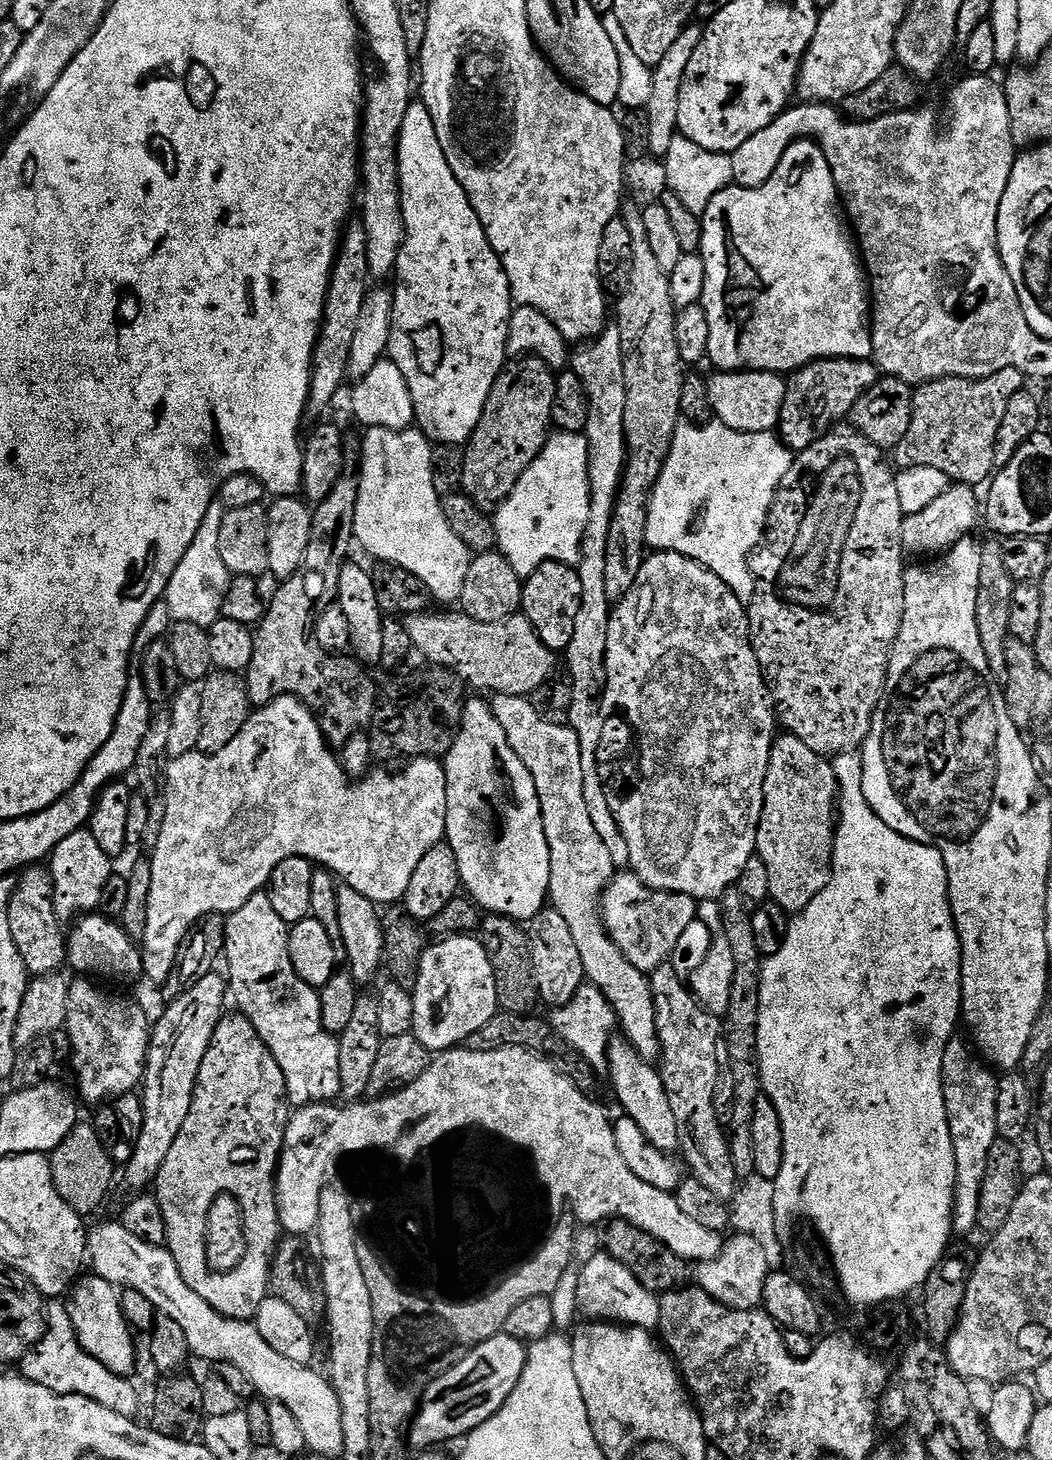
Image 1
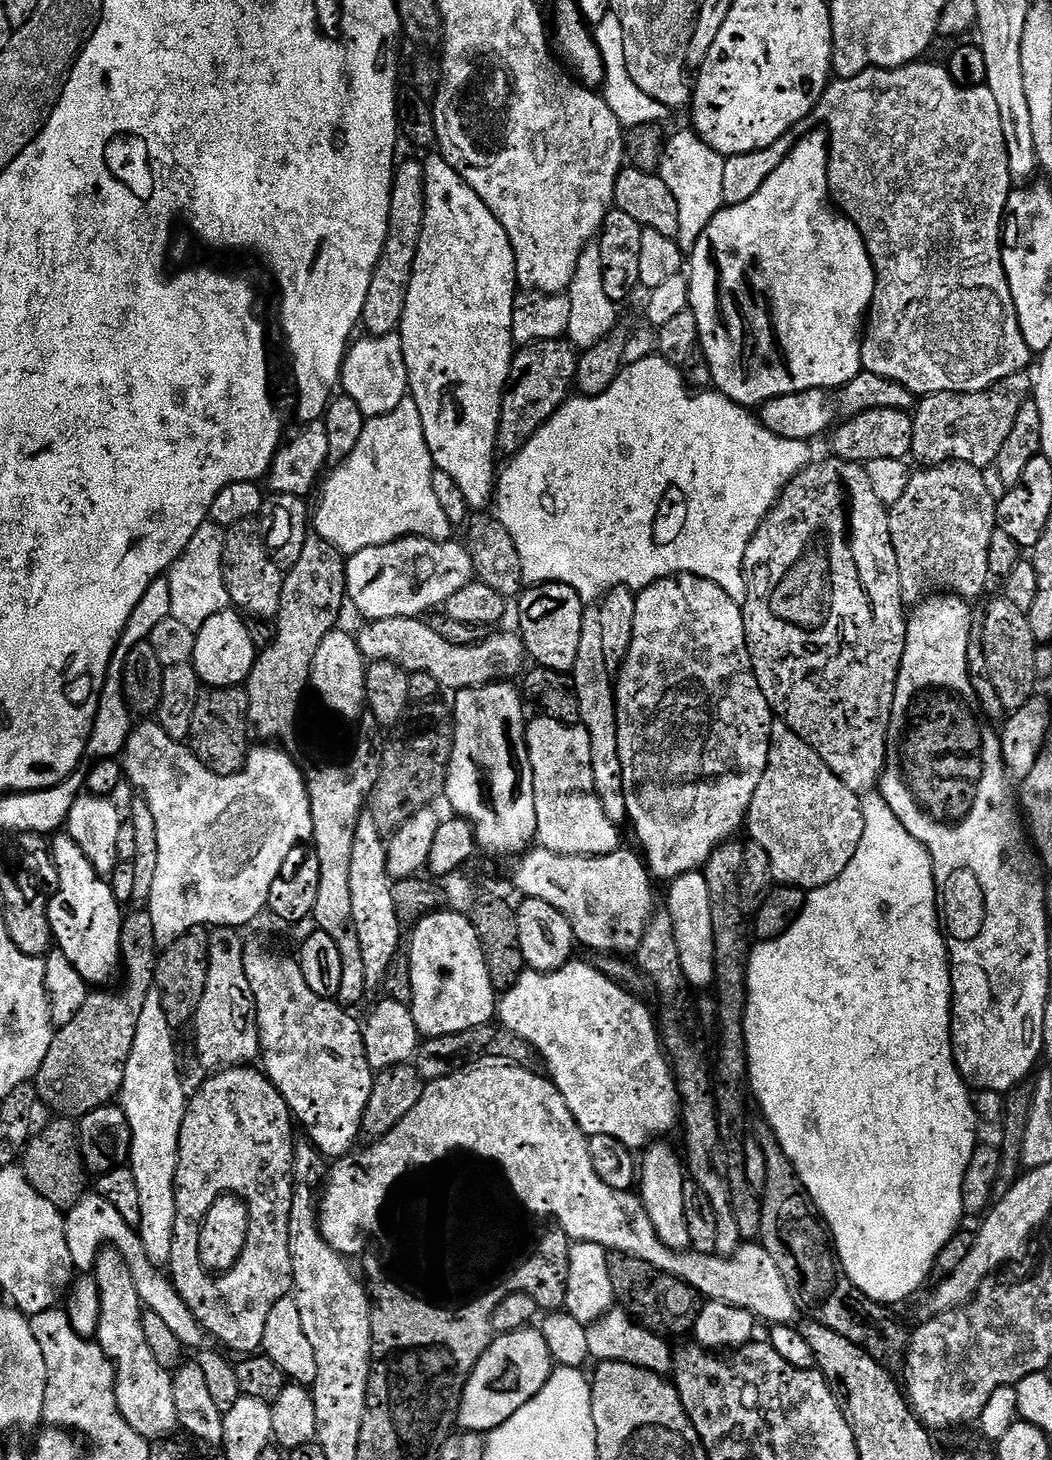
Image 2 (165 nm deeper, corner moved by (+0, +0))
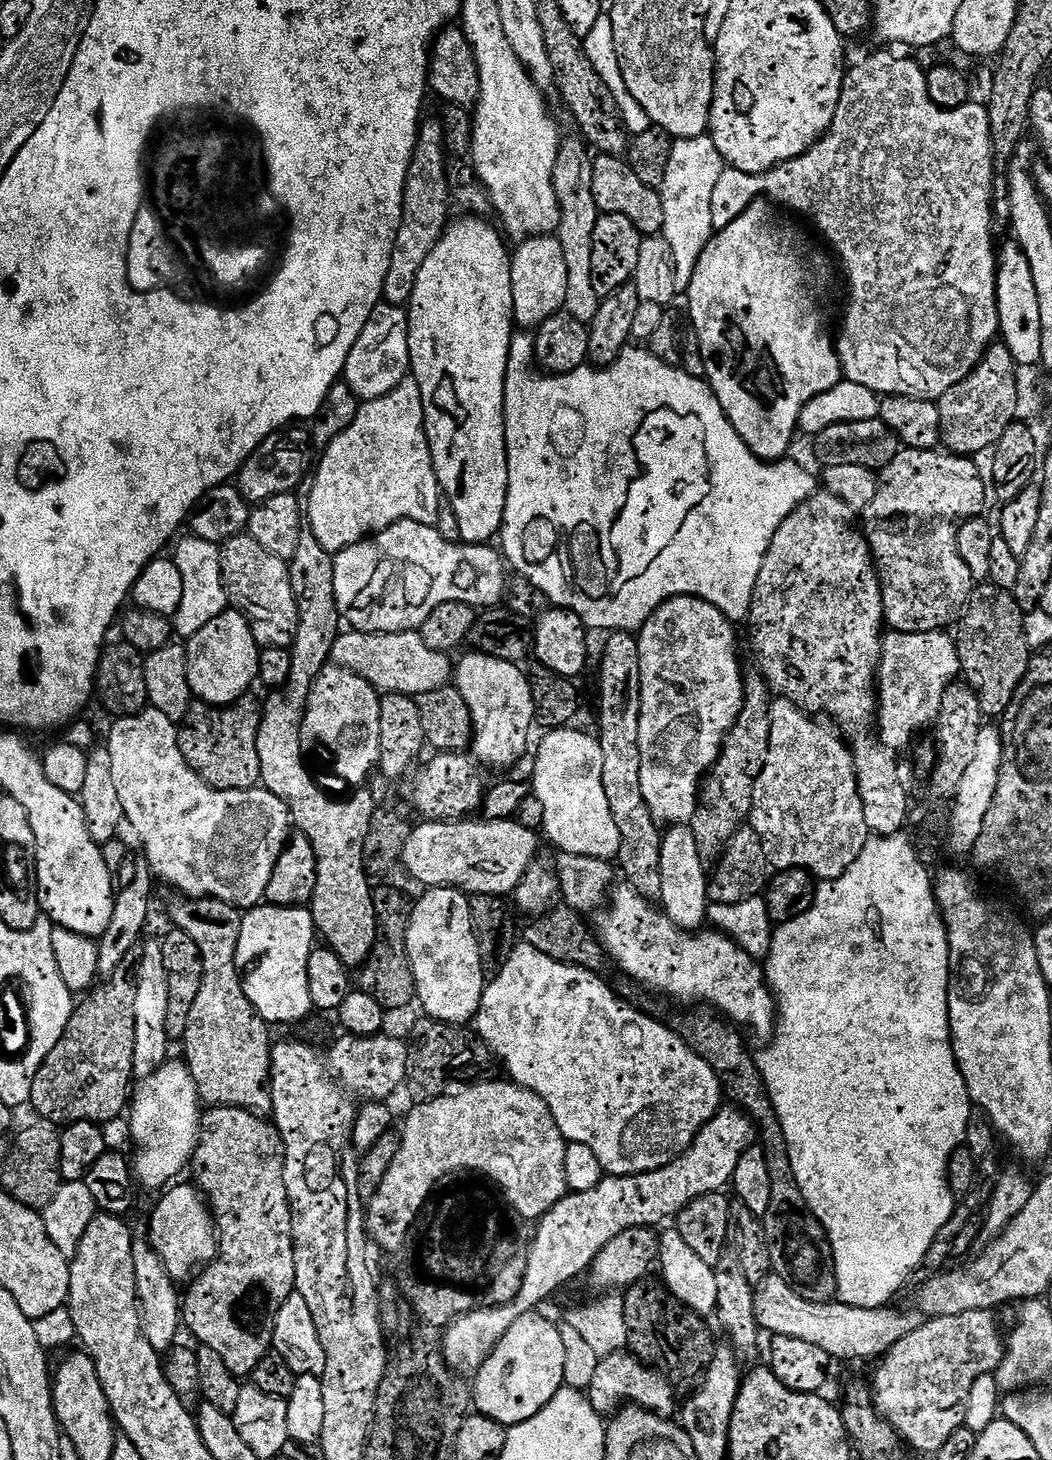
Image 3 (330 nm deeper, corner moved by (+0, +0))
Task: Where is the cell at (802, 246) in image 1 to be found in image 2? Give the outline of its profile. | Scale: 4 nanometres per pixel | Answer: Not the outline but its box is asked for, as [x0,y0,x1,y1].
[687,131,876,410]

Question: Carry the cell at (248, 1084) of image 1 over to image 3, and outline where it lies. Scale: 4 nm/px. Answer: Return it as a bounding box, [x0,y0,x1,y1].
[182,1107,296,1378]

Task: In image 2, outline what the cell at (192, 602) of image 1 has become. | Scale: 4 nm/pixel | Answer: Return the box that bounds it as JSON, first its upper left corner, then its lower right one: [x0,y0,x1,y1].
[169,520,231,632]

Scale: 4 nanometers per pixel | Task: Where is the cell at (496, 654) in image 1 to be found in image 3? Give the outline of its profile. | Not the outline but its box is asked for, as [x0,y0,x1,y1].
[331,631,454,698]

